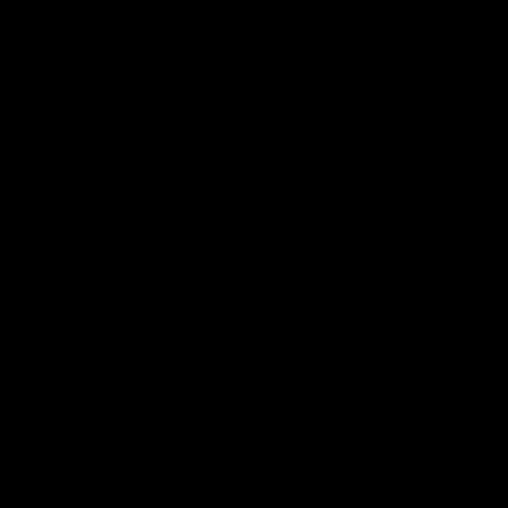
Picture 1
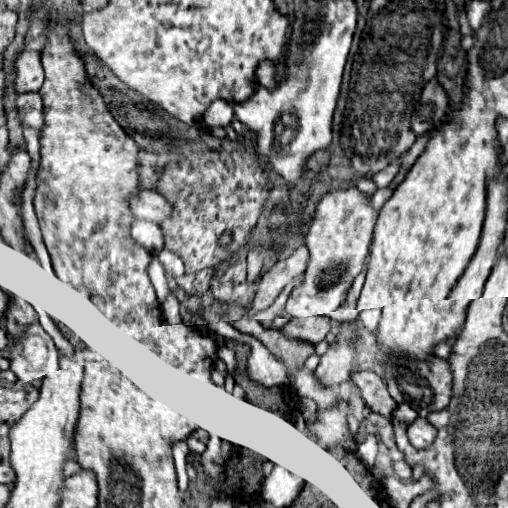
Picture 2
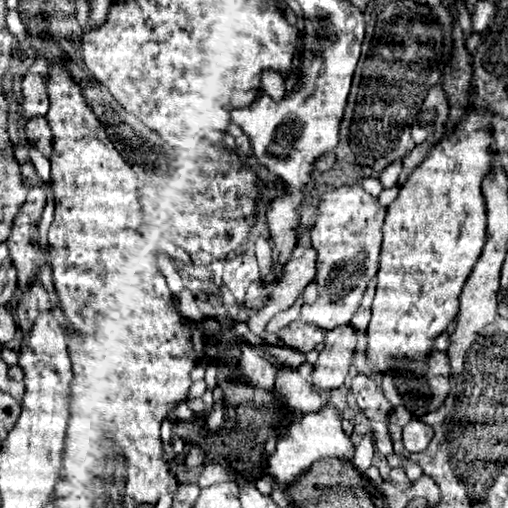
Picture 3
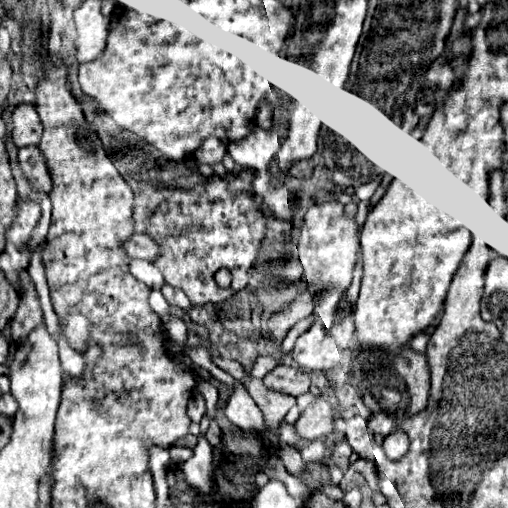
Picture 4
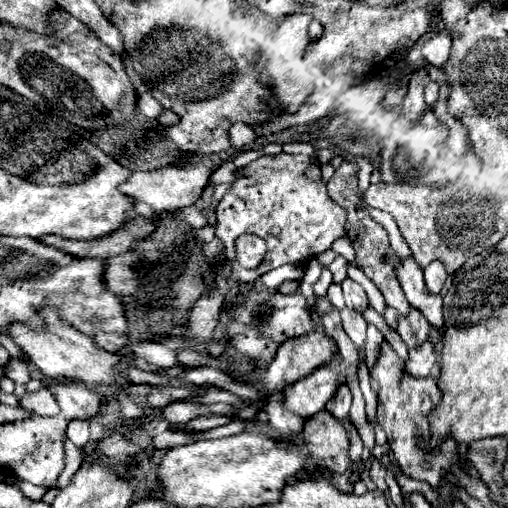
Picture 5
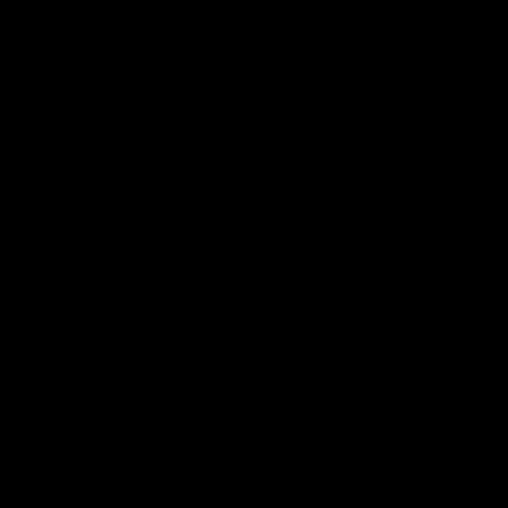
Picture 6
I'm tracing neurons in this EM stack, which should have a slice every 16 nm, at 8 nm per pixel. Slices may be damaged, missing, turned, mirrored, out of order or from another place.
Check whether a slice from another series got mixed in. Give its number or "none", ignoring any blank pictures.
5

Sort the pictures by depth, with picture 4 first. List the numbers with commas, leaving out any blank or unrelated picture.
4, 2, 3

